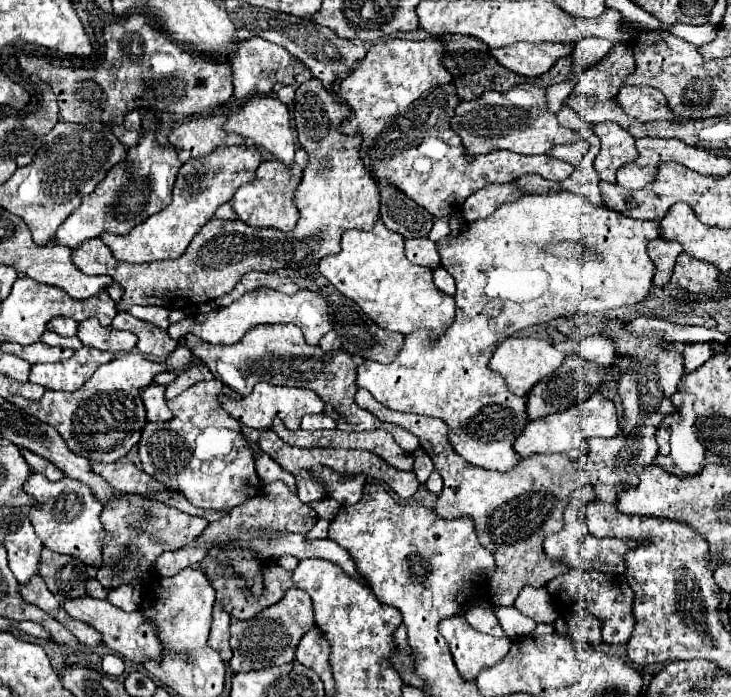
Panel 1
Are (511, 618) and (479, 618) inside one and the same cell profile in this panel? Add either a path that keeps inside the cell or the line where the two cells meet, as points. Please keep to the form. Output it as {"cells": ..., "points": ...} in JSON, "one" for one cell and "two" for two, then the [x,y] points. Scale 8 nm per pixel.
{"cells":"two","points":[[487,608],[492,609],[494,611],[494,614],[496,614],[496,616],[498,617],[500,626],[502,626],[502,628],[505,630],[506,636]]}

